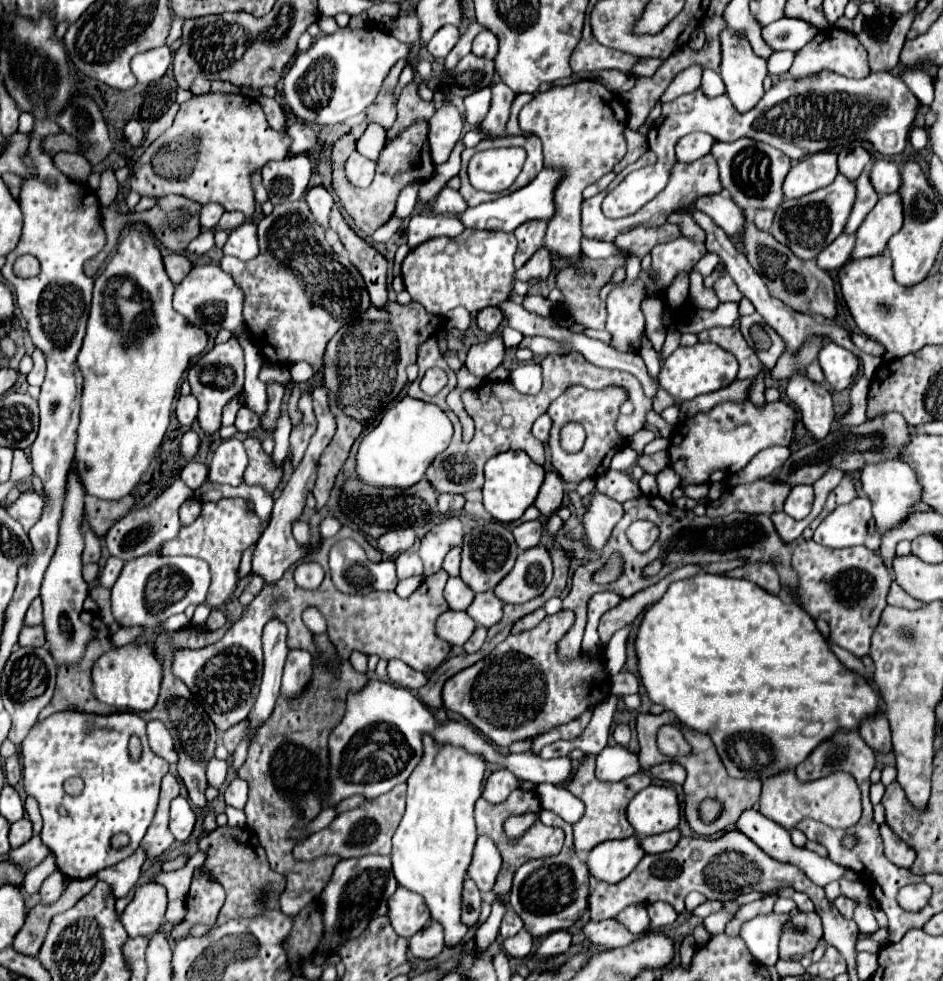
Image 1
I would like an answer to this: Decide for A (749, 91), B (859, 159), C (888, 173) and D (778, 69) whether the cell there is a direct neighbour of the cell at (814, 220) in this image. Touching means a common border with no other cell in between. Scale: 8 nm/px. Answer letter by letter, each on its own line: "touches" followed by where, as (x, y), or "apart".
A: apart
B: touches (846, 177)
C: apart
D: apart

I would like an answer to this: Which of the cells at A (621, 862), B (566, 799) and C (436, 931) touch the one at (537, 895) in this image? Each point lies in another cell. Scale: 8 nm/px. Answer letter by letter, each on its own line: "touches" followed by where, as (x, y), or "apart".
A: touches (587, 866)
B: touches (558, 816)
C: apart

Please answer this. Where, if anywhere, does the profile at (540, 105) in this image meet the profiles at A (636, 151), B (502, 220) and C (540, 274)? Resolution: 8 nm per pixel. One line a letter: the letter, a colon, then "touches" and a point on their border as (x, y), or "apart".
A: touches (625, 152)
B: touches (554, 189)
C: touches (548, 251)

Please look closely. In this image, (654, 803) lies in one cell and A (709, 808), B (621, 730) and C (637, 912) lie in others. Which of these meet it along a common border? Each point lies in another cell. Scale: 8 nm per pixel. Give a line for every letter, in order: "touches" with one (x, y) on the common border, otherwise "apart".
A: apart
B: apart
C: apart

